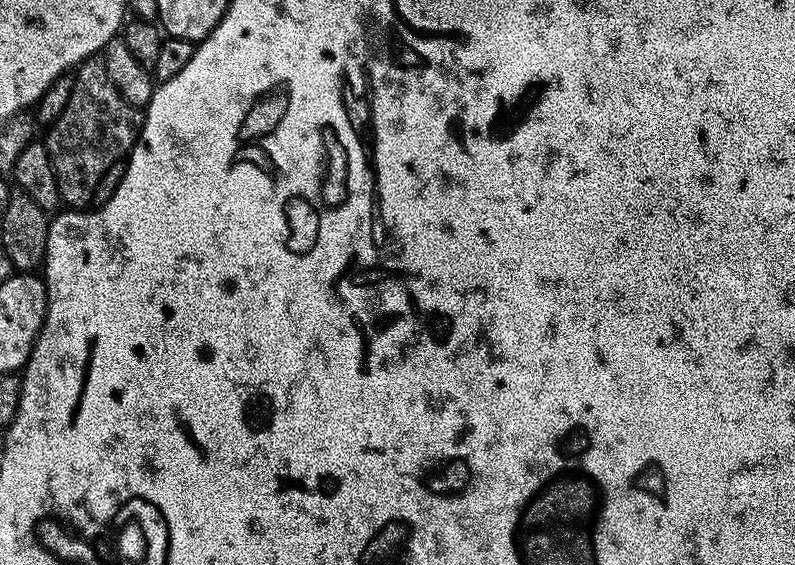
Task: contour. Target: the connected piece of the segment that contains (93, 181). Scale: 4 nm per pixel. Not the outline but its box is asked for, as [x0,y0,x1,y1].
[47,58,140,210]

